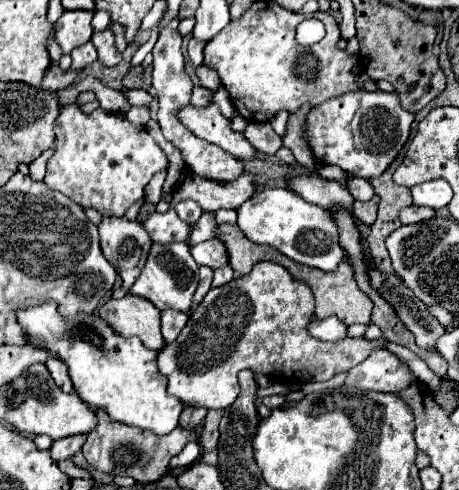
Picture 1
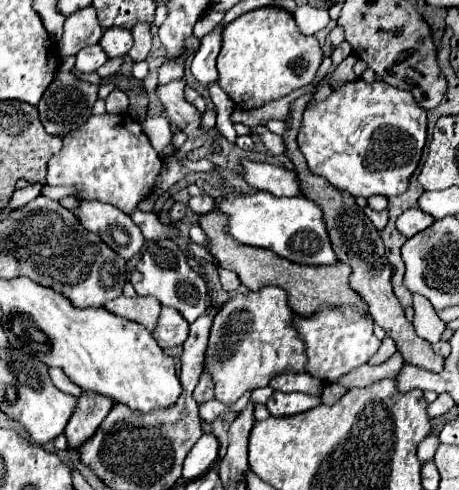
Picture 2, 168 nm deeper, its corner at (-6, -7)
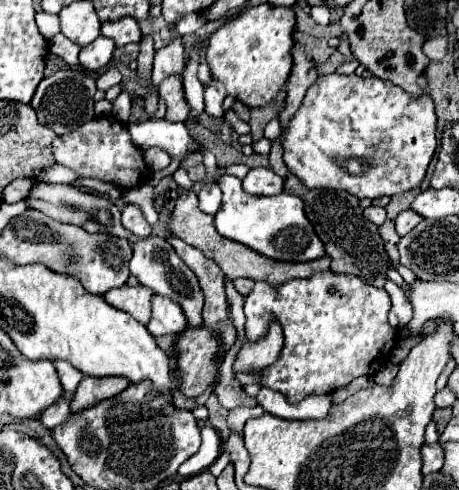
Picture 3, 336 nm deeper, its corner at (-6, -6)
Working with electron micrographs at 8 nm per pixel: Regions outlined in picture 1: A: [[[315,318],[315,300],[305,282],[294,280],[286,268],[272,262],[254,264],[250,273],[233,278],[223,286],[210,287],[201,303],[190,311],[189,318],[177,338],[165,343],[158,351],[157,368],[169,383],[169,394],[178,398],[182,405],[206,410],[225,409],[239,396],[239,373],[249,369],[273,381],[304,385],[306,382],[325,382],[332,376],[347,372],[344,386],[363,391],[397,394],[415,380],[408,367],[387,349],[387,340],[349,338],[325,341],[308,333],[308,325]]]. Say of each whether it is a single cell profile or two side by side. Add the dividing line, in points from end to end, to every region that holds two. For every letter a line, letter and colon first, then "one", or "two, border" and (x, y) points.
A: two, border (386, 349), (379, 348), (372, 351), (363, 360), (346, 371)

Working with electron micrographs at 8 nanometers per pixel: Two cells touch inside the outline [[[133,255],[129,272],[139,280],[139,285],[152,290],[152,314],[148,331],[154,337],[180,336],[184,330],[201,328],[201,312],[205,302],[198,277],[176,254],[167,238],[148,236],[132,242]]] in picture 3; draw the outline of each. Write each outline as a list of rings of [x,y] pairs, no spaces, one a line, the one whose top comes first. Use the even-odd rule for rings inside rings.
[[[148,236],[143,239],[136,239],[132,242],[133,255],[129,262],[129,272],[139,280],[139,285],[152,290],[153,294],[165,296],[180,304],[182,311],[188,321],[190,328],[201,328],[201,312],[205,302],[205,296],[202,292],[198,277],[189,266],[182,261],[176,254],[167,238],[160,236]]]
[[[153,294],[152,314],[147,328],[154,337],[177,337],[189,326],[180,304],[165,296]]]

